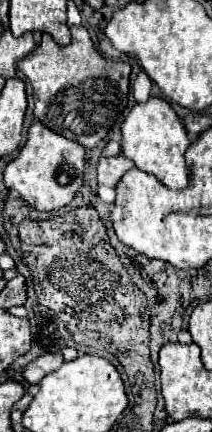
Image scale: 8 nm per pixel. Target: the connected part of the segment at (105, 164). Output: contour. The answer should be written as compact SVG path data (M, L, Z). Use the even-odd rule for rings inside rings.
M117 155L117 157L101 157L99 161L99 169L97 169L97 181L99 185L107 185L107 187L115 187L117 181L123 177L123 173L127 169L135 167L127 157Z

